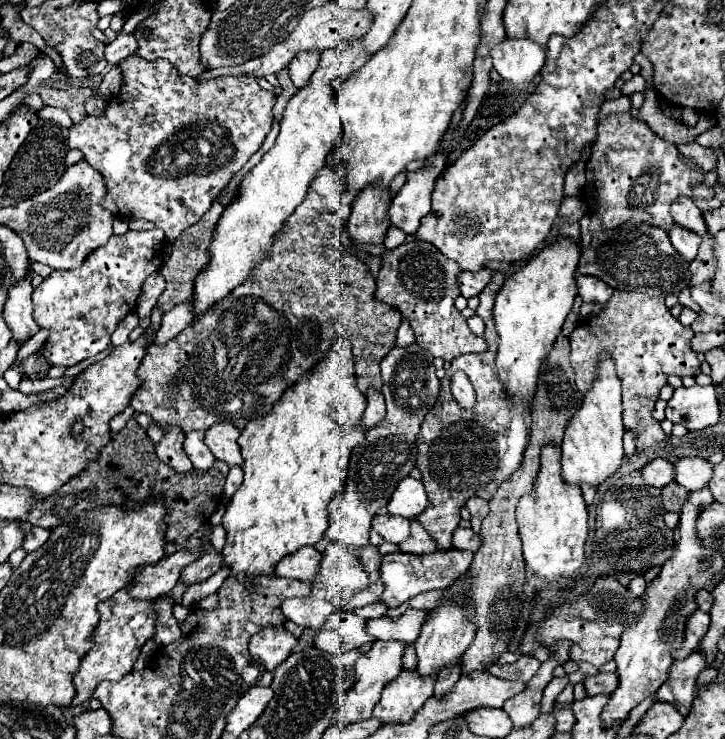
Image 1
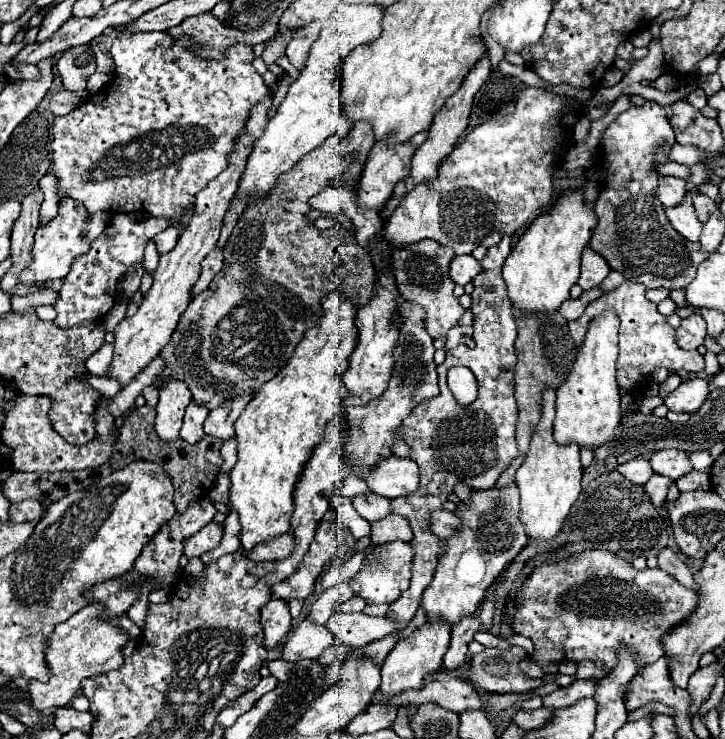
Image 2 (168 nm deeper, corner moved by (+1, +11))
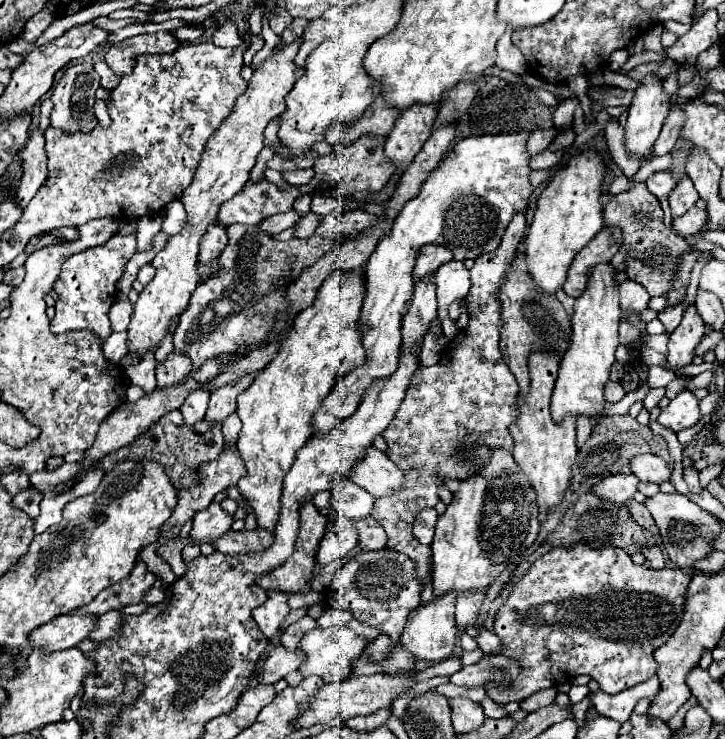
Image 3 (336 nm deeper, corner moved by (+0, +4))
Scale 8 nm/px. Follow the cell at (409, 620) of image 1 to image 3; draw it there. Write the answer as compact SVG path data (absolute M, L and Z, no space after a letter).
M335 626L335 628L315 628L307 632L297 646L299 652L305 654L303 664L299 666L301 676L319 676L323 682L341 682L349 676L349 662L357 658L365 648L365 642L349 628L345 626Z

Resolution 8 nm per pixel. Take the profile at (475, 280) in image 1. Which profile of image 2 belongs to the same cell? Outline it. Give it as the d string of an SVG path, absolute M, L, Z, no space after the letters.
M456 255L456 261L452 261L452 281L458 285L470 283L478 273L482 271L480 261L476 261L472 255Z

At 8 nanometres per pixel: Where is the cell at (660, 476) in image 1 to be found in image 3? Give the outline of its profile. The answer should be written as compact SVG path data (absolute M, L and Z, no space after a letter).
M615 474L609 478L603 478L599 484L595 484L591 490L595 496L601 496L603 500L609 500L611 504L621 504L637 492L639 480L633 474Z

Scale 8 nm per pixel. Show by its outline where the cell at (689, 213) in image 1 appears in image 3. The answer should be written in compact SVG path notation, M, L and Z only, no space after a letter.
M655 172L647 180L649 180L649 192L655 194L657 198L659 196L669 196L673 186L677 184L669 172Z

